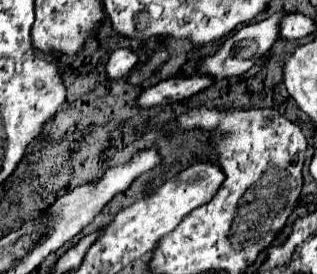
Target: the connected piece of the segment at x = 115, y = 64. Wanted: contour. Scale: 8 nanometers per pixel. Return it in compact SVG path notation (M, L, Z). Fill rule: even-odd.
M117 49L107 61L107 73L111 79L119 79L127 75L137 65L137 61L139 57L133 49Z

